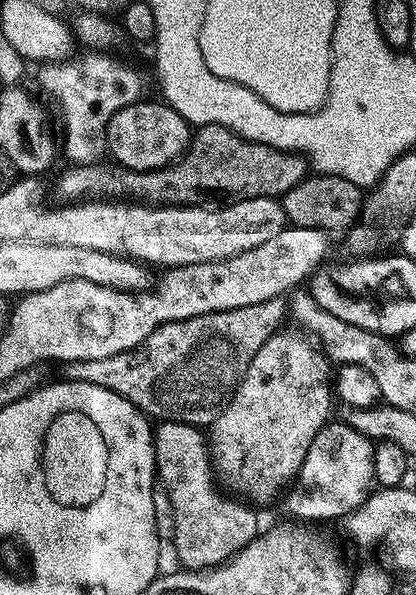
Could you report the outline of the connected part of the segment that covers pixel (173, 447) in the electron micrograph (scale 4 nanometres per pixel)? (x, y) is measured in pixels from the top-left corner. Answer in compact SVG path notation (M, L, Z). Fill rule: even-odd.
M178 421L160 422L153 431L153 450L157 464L156 480L165 488L167 495L171 495L171 508L175 511L175 531L171 548L177 552L177 557L185 564L182 566L186 570L196 571L224 565L240 549L247 547L247 543L253 541L259 532L257 517L252 513L254 510L248 504L227 496L215 484L207 437L198 426L181 425Z

